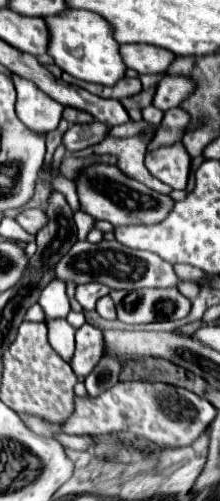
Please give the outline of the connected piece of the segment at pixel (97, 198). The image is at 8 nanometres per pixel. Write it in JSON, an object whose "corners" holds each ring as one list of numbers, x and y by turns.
{"corners":[[93,162,91,166,83,168,77,174,75,180,77,186,77,196,81,202,81,210,93,216,95,220,107,220,113,226,129,226,129,224,149,224,163,220,173,206,173,200,165,194,153,192,151,188,143,186,137,180,127,178,117,166,103,164,103,162]]}

